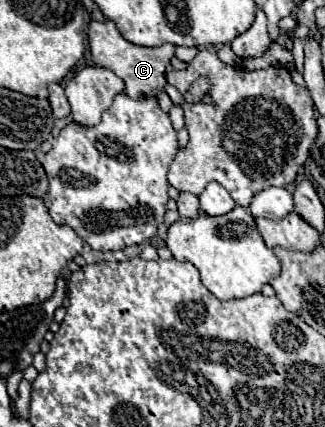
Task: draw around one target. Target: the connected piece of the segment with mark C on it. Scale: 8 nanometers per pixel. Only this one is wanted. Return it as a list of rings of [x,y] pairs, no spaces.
[[[91,21],[89,23],[89,47],[91,47],[91,61],[95,67],[111,69],[117,77],[125,83],[125,95],[131,99],[141,97],[155,97],[165,91],[167,85],[167,65],[175,53],[173,45],[161,45],[161,47],[139,47],[129,43],[121,37],[113,21]]]

